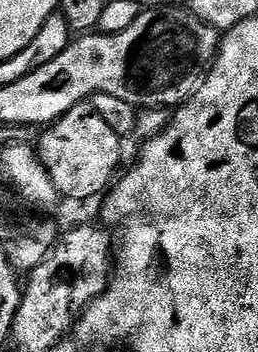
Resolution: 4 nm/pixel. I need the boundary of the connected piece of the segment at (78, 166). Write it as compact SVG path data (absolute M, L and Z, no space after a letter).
M90 103L73 107L65 116L58 117L52 125L42 130L37 144L37 152L45 171L49 171L49 179L53 179L53 187L58 191L60 198L68 197L71 201L87 201L90 197L106 194L109 186L116 180L115 168L119 165L119 143L121 137L114 133L101 115L94 110Z

